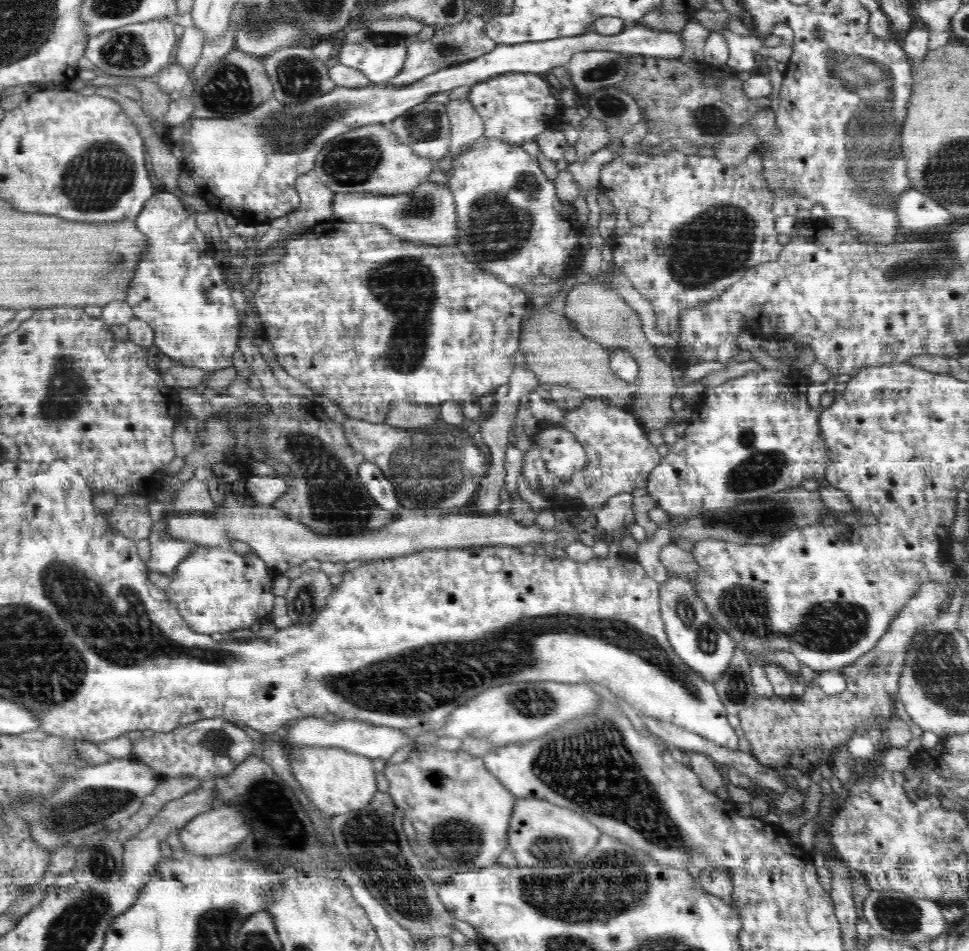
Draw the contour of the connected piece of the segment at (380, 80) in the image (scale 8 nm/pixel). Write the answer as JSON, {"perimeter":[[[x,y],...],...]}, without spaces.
{"perimeter":[[[368,34],[364,42],[344,44],[334,61],[362,72],[371,84],[385,84],[404,68],[408,56],[405,41],[400,35]]]}

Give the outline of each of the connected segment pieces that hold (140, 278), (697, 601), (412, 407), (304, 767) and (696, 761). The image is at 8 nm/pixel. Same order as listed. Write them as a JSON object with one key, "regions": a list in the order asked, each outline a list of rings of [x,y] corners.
{"regions":[[[[160,189],[146,200],[144,208],[135,219],[138,220],[138,230],[146,234],[150,248],[138,264],[130,288],[126,290],[126,302],[131,306],[134,317],[141,318],[152,328],[156,334],[154,346],[171,360],[211,373],[230,368],[234,364],[234,352],[237,350],[242,322],[232,301],[230,288],[224,281],[222,267],[216,265],[215,249],[204,241],[204,233],[198,229],[196,217],[188,214],[176,195]]],[[[668,572],[668,578],[659,588],[661,617],[672,649],[690,669],[696,670],[706,681],[718,680],[732,661],[736,643],[722,630],[692,582]]],[[[408,401],[392,403],[385,414],[385,423],[394,428],[428,427],[436,420],[441,405],[419,405]]],[[[298,746],[290,748],[288,761],[306,797],[328,816],[340,816],[346,812],[366,809],[378,792],[377,772],[372,759],[361,754],[354,754],[343,748]]],[[[689,751],[690,766],[702,786],[706,787],[707,791],[718,795],[723,801],[729,800],[727,793],[727,782],[717,769],[717,763],[708,755],[701,752]]]]}

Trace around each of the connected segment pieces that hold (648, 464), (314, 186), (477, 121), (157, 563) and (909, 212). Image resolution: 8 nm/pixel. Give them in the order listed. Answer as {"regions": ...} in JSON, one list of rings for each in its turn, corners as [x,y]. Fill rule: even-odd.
{"regions":[[[[585,397],[579,407],[566,412],[562,422],[552,422],[552,425],[571,432],[584,447],[588,459],[584,470],[567,480],[548,474],[543,466],[540,447],[534,442],[533,447],[523,453],[521,475],[531,489],[551,492],[552,499],[563,504],[578,504],[576,512],[595,511],[598,507],[602,508],[616,494],[631,493],[636,488],[644,488],[649,474],[661,461],[661,456],[656,451],[657,447],[648,441],[645,428],[638,424],[635,416],[626,409],[598,397]]],[[[312,170],[306,174],[300,174],[297,178],[295,190],[299,195],[299,208],[302,210],[288,215],[288,224],[271,221],[272,228],[288,228],[289,225],[306,226],[310,228],[321,221],[333,218],[332,200],[335,194],[324,184],[320,183],[317,174]]],[[[467,98],[450,100],[445,110],[451,127],[451,143],[447,156],[452,159],[470,150],[470,146],[484,136],[485,127],[484,121]]],[[[165,512],[162,520],[154,522],[153,527],[151,528],[151,534],[148,539],[151,543],[151,552],[152,556],[146,560],[146,567],[149,572],[159,572],[160,574],[165,574],[166,576],[171,576],[174,572],[174,569],[178,567],[180,562],[184,561],[184,558],[187,558],[192,554],[192,550],[198,546],[196,543],[184,542],[184,541],[174,541],[166,535],[166,526],[168,526],[168,514],[173,512]]],[[[915,189],[904,192],[895,201],[893,210],[898,214],[899,226],[906,228],[910,234],[930,234],[928,232],[930,228],[950,228],[952,226],[950,224],[953,220],[952,214],[948,214],[939,202],[931,200]]]]}

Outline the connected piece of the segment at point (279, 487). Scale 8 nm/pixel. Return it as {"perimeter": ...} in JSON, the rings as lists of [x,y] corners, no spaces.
{"perimeter":[[[275,474],[269,476],[251,475],[246,477],[247,494],[254,497],[259,505],[273,505],[287,489],[289,480]]]}

